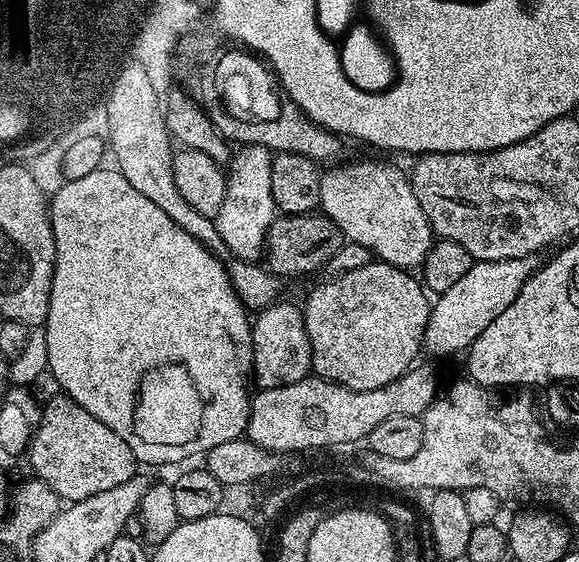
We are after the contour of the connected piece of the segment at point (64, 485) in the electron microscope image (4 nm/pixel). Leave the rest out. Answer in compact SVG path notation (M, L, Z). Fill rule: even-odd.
M75 399L45 400L42 407L39 427L28 448L30 467L35 476L43 479L47 485L58 494L59 500L79 503L88 497L96 497L96 493L105 493L107 489L116 489L116 485L124 485L136 473L136 460L132 449L104 421L96 421L88 409L84 409Z

